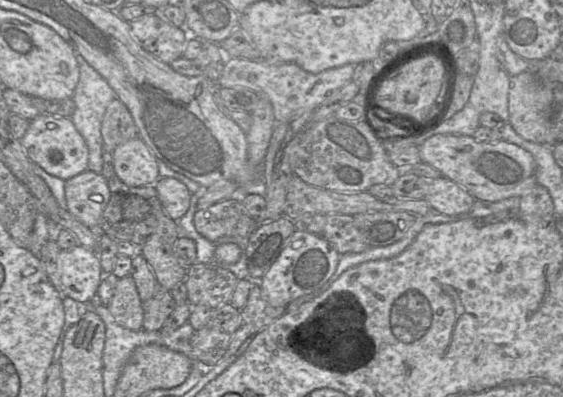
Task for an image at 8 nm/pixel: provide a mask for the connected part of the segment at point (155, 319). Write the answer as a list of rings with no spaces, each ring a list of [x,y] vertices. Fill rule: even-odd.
[[[159,285],[154,296],[142,302],[144,311],[143,329],[146,331],[160,331],[176,307],[169,290]]]

